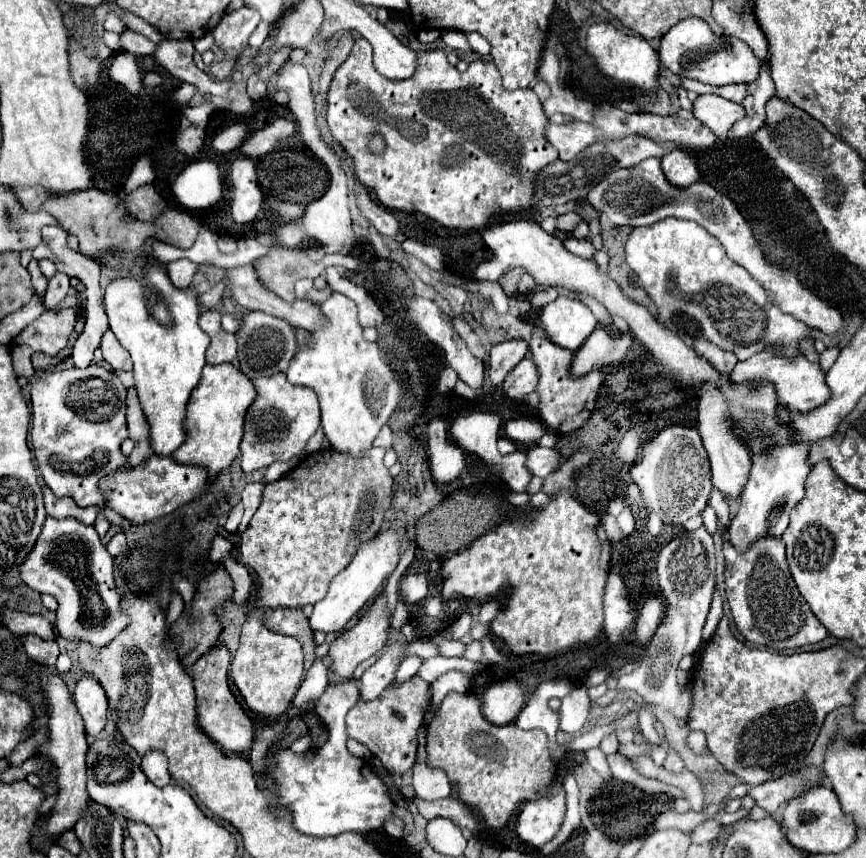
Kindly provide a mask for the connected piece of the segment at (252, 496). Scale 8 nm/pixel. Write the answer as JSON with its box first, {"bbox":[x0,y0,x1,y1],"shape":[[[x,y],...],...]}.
{"bbox":[237,483,265,533],"shape":[[[249,483],[245,489],[243,489],[243,507],[245,507],[245,515],[243,515],[243,521],[241,521],[237,533],[243,533],[247,528],[249,519],[253,517],[255,513],[255,507],[261,503],[261,493],[263,493],[263,487],[265,483]]]}

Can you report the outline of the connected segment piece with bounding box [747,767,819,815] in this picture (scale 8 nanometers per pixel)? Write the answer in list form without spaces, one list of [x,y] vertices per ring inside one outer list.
[[[813,767],[807,769],[799,769],[793,771],[781,779],[775,781],[767,781],[763,785],[751,787],[747,791],[747,795],[755,801],[755,805],[759,805],[761,809],[765,809],[769,815],[773,815],[777,811],[779,805],[783,805],[785,801],[793,799],[795,795],[799,795],[801,791],[819,785],[819,775]]]

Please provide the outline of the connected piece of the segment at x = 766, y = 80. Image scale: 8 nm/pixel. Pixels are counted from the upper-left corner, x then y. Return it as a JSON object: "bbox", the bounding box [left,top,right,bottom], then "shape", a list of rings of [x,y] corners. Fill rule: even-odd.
{"bbox":[729,59,775,139],"shape":[[[769,59],[763,61],[757,81],[747,84],[746,87],[747,96],[743,106],[747,115],[739,123],[735,123],[733,129],[729,131],[729,137],[733,137],[733,139],[749,137],[751,133],[755,133],[765,123],[765,105],[775,95],[773,79],[769,75]]]}

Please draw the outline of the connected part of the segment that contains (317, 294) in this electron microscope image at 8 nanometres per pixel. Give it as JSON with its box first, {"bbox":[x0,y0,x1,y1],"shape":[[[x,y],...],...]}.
{"bbox":[305,285,333,305],"shape":[[[329,285],[323,287],[323,289],[315,289],[315,287],[313,287],[313,289],[305,295],[305,299],[311,301],[311,303],[319,303],[319,305],[321,305],[321,303],[327,301],[331,295],[333,295],[333,289],[331,289]]]}

